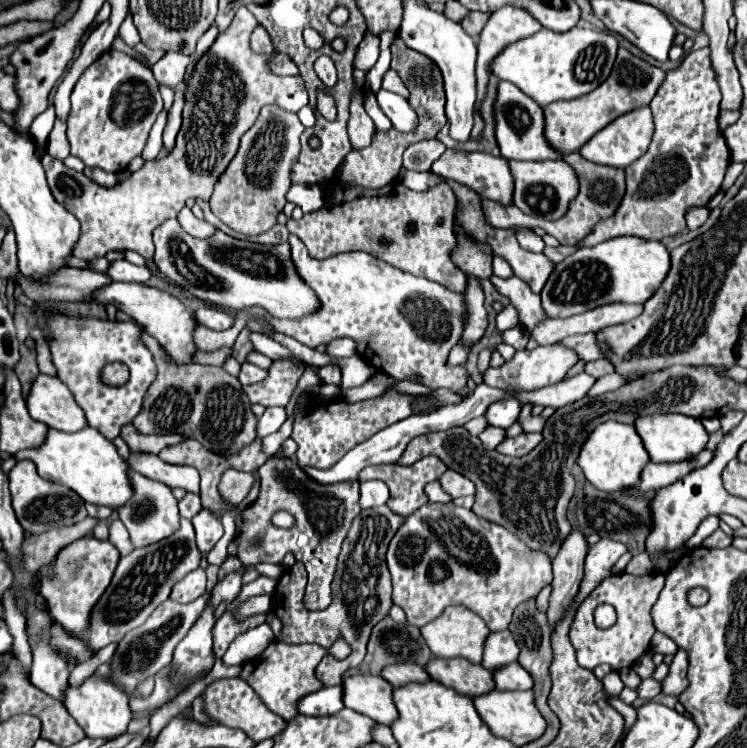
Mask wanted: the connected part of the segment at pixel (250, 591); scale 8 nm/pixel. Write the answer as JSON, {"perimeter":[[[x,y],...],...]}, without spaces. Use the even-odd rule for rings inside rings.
{"perimeter":[[[258,576],[254,582],[250,582],[250,584],[244,584],[244,586],[242,586],[242,592],[240,592],[240,596],[238,596],[234,602],[236,602],[236,604],[240,604],[240,602],[244,602],[246,598],[256,596],[256,594],[272,594],[272,592],[274,592],[274,588],[276,588],[276,582],[278,582],[278,580],[274,580],[274,578]]]}

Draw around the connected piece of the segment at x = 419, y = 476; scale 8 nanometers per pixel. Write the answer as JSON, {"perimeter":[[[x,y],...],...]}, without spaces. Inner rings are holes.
{"perimeter":[[[424,456],[418,462],[410,464],[410,466],[402,466],[402,464],[382,464],[382,466],[368,466],[360,472],[358,480],[366,482],[366,480],[382,480],[388,484],[390,488],[390,498],[388,498],[388,508],[392,512],[396,512],[398,516],[410,516],[412,512],[416,512],[420,506],[428,504],[428,496],[424,492],[424,486],[432,480],[438,480],[442,474],[446,472],[446,464],[438,458],[438,456]]]}

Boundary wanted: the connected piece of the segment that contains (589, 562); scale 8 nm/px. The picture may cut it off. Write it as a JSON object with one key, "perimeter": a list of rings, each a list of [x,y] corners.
{"perimeter":[[[600,540],[594,546],[590,546],[588,556],[586,556],[586,572],[584,572],[584,580],[580,584],[580,592],[576,596],[576,606],[588,596],[588,592],[592,592],[606,576],[610,576],[612,566],[616,564],[616,560],[626,554],[628,548],[616,540]]]}

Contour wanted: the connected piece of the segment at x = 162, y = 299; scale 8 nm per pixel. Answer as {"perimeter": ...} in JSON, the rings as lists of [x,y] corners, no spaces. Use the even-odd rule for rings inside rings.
{"perimeter":[[[112,282],[104,288],[100,288],[100,292],[94,292],[92,296],[96,296],[96,300],[90,300],[94,304],[114,304],[118,310],[126,312],[130,318],[134,318],[138,324],[142,324],[150,336],[154,336],[170,354],[170,358],[178,364],[186,364],[190,362],[190,356],[196,352],[194,342],[192,342],[192,328],[198,324],[194,318],[194,312],[190,308],[186,308],[176,296],[168,294],[168,292],[160,292],[156,288],[144,286],[144,284],[136,284],[136,282]]]}

